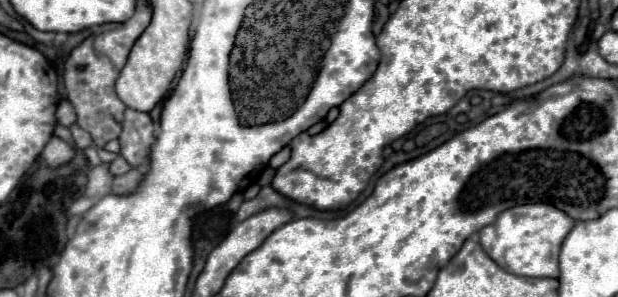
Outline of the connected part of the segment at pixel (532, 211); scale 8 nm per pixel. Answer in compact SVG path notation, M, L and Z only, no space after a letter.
M543 202L513 206L497 214L497 220L479 230L479 242L483 250L507 272L531 278L557 278L559 276L559 248L565 236L575 226L573 218L567 218L563 210L547 206Z

